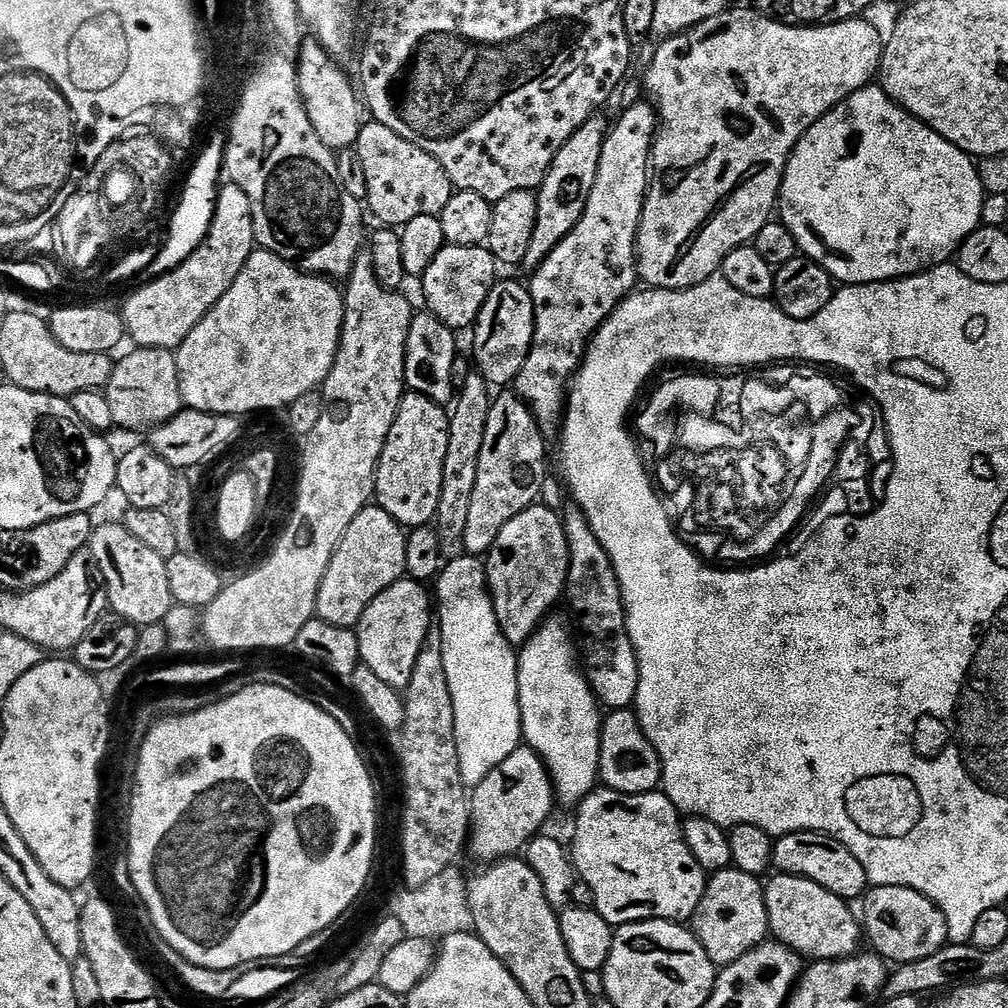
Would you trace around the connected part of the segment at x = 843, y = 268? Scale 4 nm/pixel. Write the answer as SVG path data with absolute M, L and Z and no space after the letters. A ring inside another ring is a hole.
M869 86L859 88L853 96L848 96L837 108L831 108L825 116L818 118L806 134L794 146L780 183L780 199L778 201L779 219L794 234L797 249L809 260L818 262L832 275L833 281L841 285L881 284L884 280L903 280L906 276L919 276L929 268L949 263L959 253L964 239L981 227L980 215L984 205L985 190L980 181L980 174L973 157L958 146L946 142L946 138L938 135L933 128L926 126L918 118L914 118L905 108L893 102L883 87Z

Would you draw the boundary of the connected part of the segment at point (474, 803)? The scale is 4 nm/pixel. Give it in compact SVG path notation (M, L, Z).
M527 746L516 748L471 793L470 849L486 864L519 853L543 829L555 804L554 785L541 757Z

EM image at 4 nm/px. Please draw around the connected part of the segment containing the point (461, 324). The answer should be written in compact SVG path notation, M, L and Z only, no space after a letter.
M448 244L430 262L430 266L424 271L422 283L424 283L424 300L427 311L439 318L447 328L461 330L471 329L476 323L478 314L495 286L498 279L498 261L492 257L487 247L458 246Z

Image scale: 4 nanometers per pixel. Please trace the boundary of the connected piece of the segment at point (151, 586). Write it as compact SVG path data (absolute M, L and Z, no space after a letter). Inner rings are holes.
M97 523L92 529L92 539L90 541L90 551L92 557L98 562L100 573L104 579L104 588L108 591L108 608L115 615L123 620L129 620L132 624L143 626L146 624L159 624L168 616L168 612L173 608L174 601L170 594L170 582L166 578L167 563L154 550L150 550L130 530L126 530L123 523L100 524Z

